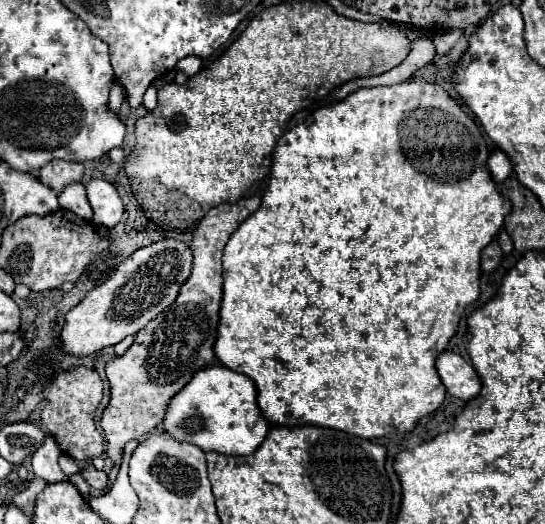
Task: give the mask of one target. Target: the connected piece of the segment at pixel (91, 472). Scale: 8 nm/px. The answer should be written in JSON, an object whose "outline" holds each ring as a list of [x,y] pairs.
{"outline":[[[92,465],[84,467],[80,473],[82,473],[82,477],[90,483],[90,487],[100,489],[100,491],[104,491],[104,489],[108,487],[108,475],[102,473],[102,471],[98,471],[98,469],[94,469]]]}

